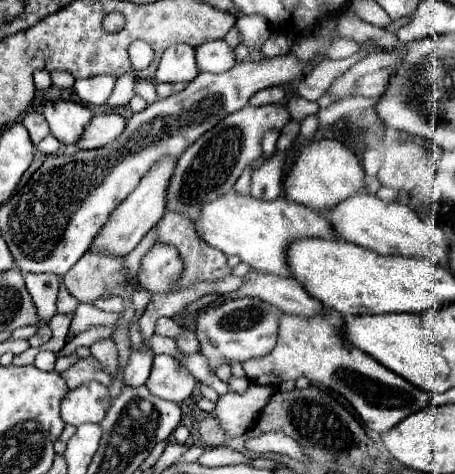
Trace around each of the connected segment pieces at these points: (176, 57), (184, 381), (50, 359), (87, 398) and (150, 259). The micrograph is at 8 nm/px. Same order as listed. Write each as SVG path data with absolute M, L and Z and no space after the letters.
M174 44L168 48L156 70L156 82L192 82L198 76L194 48L186 44Z
M162 354L162 356L154 356L152 372L150 372L146 386L154 396L180 404L182 400L194 394L196 378L180 370L172 356Z
M40 352L34 360L34 366L40 368L40 370L46 370L46 372L52 372L54 370L54 362L56 362L56 356L52 352Z
M86 382L62 398L60 412L62 420L72 426L80 426L84 422L102 422L106 410L110 406L108 388L100 382Z
M154 244L142 258L138 282L150 292L168 292L180 278L180 256L168 244Z

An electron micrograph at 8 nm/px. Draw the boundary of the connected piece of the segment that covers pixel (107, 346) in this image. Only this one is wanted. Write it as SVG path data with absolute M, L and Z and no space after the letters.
M104 338L98 340L90 346L90 352L96 360L100 360L100 364L106 368L106 372L112 372L112 376L116 376L118 372L118 350L112 338Z

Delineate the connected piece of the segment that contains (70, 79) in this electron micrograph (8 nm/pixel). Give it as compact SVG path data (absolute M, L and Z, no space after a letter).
M50 72L52 82L61 89L68 89L74 85L75 79L70 72Z

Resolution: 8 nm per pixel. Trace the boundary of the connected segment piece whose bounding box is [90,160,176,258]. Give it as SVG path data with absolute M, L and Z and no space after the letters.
M162 160L160 164L156 164L156 168L152 168L148 178L144 178L138 184L138 188L130 192L128 198L122 200L118 208L110 214L104 228L98 232L96 240L92 242L90 252L122 258L122 256L128 256L138 246L138 242L148 234L150 228L158 224L160 216L164 216L166 212L164 210L164 188L168 184L168 176L172 176L172 166L176 166L176 160Z

